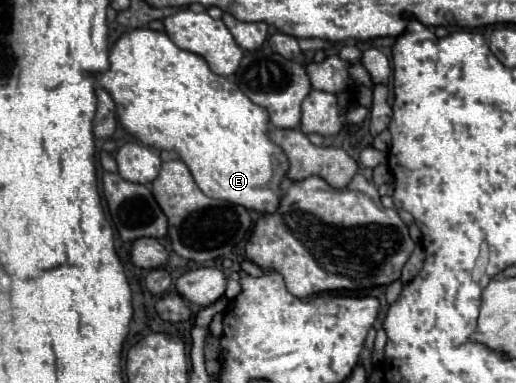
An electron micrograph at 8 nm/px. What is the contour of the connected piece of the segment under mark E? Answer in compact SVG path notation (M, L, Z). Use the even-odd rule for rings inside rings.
M137 28L125 32L109 52L109 70L97 74L97 82L111 94L117 116L123 128L139 138L143 144L157 150L173 150L187 164L193 180L209 198L221 198L255 210L257 214L273 214L283 198L281 182L289 170L285 152L269 140L269 112L253 104L229 78L217 76L209 70L207 62L187 50L177 48L165 32Z

